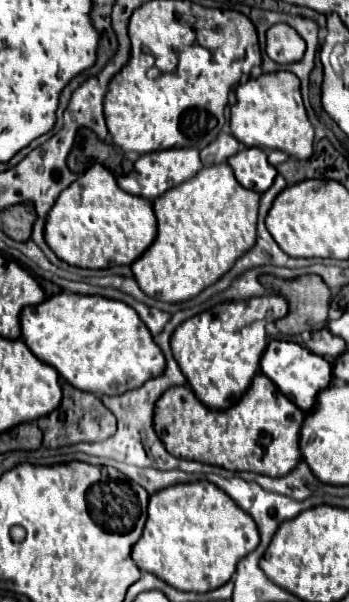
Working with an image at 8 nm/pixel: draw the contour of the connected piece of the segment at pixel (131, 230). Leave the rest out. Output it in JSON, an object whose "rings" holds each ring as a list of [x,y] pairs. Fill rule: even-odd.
{"rings":[[[93,164],[81,178],[65,188],[65,192],[61,192],[53,212],[49,212],[49,224],[45,226],[49,248],[63,262],[79,268],[129,266],[153,244],[155,236],[157,218],[153,202],[121,190],[113,174],[101,164]]]}

